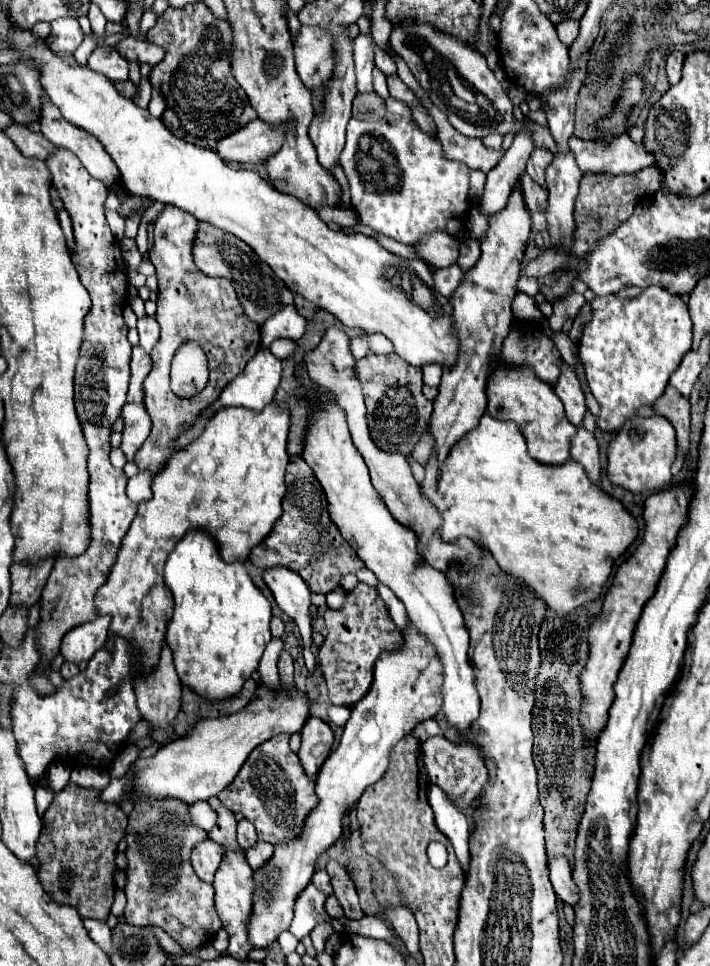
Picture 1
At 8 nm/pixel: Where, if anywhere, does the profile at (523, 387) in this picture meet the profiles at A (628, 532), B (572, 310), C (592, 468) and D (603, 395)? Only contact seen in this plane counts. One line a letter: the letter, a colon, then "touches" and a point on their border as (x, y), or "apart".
A: touches (525, 441)
B: apart
C: touches (570, 442)
D: apart

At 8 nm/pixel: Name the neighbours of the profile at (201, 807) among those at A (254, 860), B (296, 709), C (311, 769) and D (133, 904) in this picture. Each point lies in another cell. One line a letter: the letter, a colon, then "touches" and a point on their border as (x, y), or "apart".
A: apart
B: touches (198, 800)
C: apart
D: touches (194, 823)

